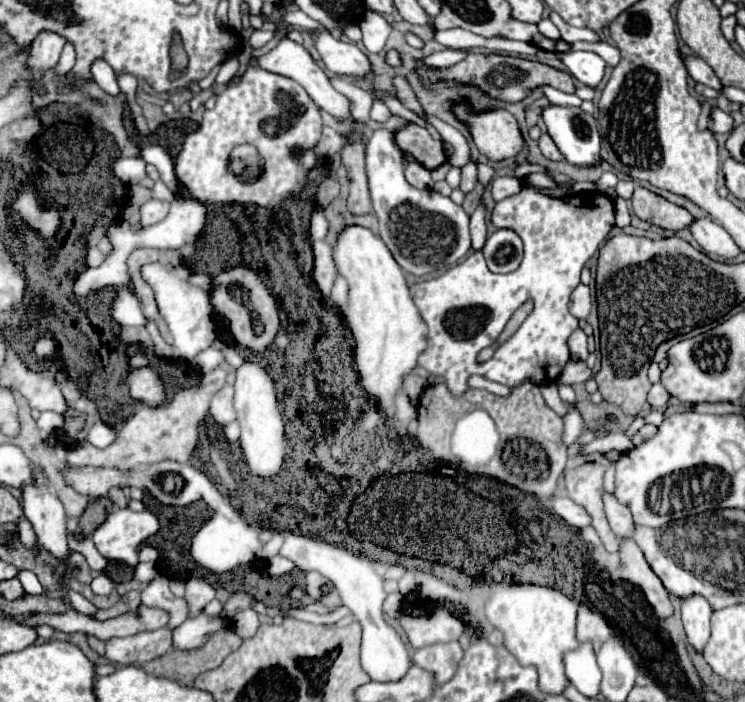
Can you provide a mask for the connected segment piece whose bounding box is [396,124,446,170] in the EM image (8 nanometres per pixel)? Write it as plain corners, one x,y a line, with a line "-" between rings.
410,124
410,126
402,128
400,132
396,132
396,142
404,152
412,154
416,158
416,162
426,166
428,170
438,168
446,160
446,156
442,152
442,144
438,140
430,138
426,128
420,128
416,124

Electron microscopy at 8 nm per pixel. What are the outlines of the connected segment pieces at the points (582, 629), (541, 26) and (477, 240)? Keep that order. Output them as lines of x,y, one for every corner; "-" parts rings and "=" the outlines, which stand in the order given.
580,604
580,608
578,608
576,632
578,632
580,642
592,642
594,652
598,652
600,646
604,644
604,640
608,640
612,636
612,628
608,626
606,618
598,612
592,612
584,604
=
544,18
544,20
538,22
538,30
540,30
542,36
546,36
546,38
550,38
550,40
558,40
558,38
560,38
558,28
556,28
548,18
=
480,201
476,210
474,210
474,214
470,216
471,246
474,250
482,249
487,239
487,223
484,208
483,202

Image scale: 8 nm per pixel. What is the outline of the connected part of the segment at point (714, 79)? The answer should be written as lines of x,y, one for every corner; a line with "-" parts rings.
682,56
684,58
684,64
688,68
688,74
700,82
700,84
706,84
714,90
722,90
722,82
720,78
714,74
714,70
702,60
702,58
690,58
690,56

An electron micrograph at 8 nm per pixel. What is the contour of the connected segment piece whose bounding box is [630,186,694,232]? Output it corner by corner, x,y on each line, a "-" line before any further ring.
640,186
634,190
630,202
632,202
634,214
640,220
654,224
662,230
680,232
684,228
690,228
692,222
694,222
694,218
688,210
678,208
678,206
670,204
668,200
664,200
662,196
656,196
654,192
640,188

